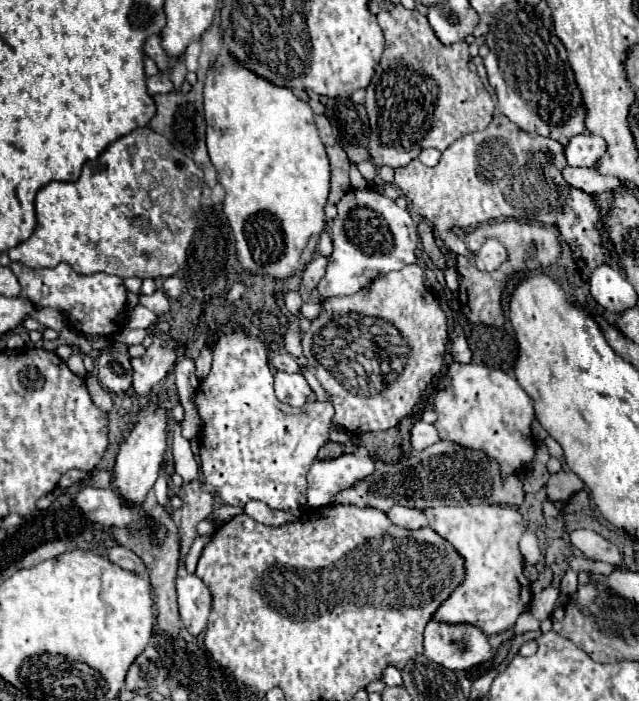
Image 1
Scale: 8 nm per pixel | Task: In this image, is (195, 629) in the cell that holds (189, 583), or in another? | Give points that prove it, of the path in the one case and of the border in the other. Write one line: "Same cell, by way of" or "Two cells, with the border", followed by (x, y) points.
Same cell, by way of (186, 600), (197, 624)

